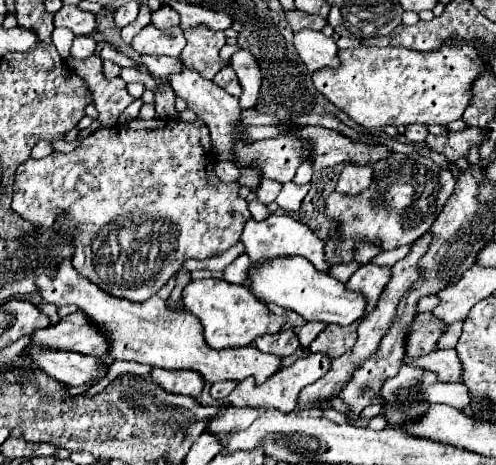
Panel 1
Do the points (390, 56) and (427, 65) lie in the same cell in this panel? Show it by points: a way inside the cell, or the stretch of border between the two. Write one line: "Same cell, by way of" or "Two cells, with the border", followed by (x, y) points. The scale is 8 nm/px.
Same cell, by way of (402, 51)

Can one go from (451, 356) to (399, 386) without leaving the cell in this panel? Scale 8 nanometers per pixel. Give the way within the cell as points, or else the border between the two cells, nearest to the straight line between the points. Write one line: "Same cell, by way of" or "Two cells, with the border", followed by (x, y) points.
Two cells, with the border (403, 364), (421, 367), (422, 369), (432, 370), (434, 373), (436, 373), (438, 381), (441, 382), (462, 382)

